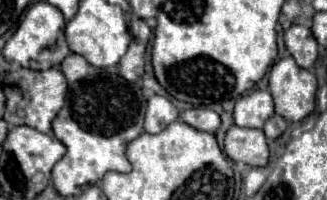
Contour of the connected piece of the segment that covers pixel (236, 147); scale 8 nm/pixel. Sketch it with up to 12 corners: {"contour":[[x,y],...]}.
{"contour":[[231,126],[225,152],[233,162],[267,166],[263,130]]}

